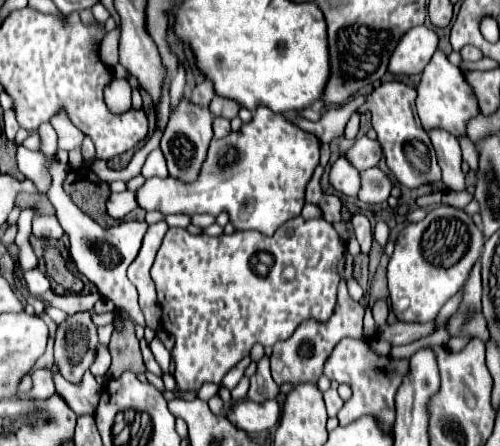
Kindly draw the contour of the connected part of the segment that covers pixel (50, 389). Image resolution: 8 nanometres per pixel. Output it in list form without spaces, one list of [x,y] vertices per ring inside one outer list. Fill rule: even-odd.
[[[38,369],[32,373],[32,381],[34,381],[34,389],[26,395],[30,399],[46,399],[50,395],[54,395],[54,377],[50,369]]]

